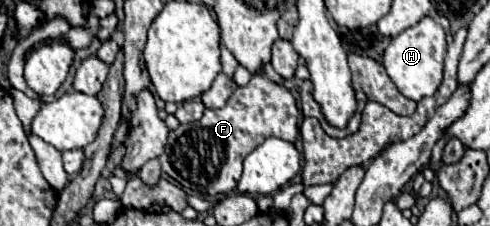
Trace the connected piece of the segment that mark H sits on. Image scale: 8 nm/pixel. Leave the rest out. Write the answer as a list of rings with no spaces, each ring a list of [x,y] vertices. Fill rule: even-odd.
[[[425,17],[417,25],[405,29],[403,33],[391,39],[389,47],[383,53],[383,65],[401,95],[413,101],[421,101],[423,97],[433,95],[439,83],[443,81],[445,55],[447,55],[447,41],[443,27],[435,23],[431,17]]]

